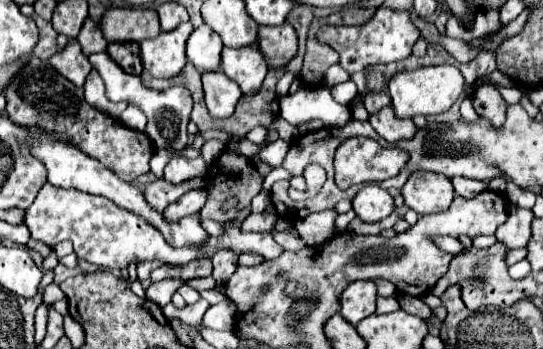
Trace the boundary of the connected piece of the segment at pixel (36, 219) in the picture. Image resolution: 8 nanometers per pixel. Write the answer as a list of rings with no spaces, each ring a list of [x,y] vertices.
[[[47,182],[39,190],[31,208],[25,210],[25,226],[29,228],[33,240],[43,242],[49,248],[55,248],[55,244],[69,240],[75,248],[77,258],[87,260],[105,270],[123,270],[129,264],[139,264],[139,262],[147,262],[147,260],[161,260],[163,264],[179,266],[179,264],[187,264],[187,262],[193,262],[199,258],[211,258],[217,250],[231,250],[235,254],[257,252],[265,260],[279,258],[283,248],[273,240],[271,234],[241,230],[241,224],[249,214],[251,214],[251,206],[239,210],[233,220],[223,224],[221,236],[209,236],[197,248],[195,246],[173,248],[167,244],[167,240],[163,238],[163,234],[159,230],[155,230],[153,226],[147,226],[147,222],[143,222],[143,218],[115,206],[115,202],[111,202],[103,196],[93,196],[93,194],[71,190],[71,188],[63,190],[63,188],[51,186]]]

